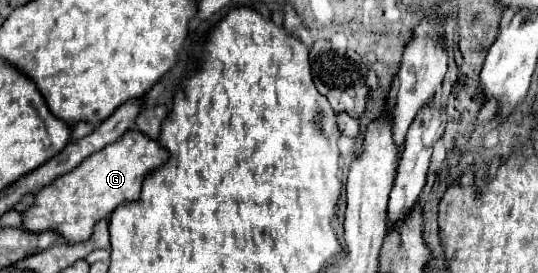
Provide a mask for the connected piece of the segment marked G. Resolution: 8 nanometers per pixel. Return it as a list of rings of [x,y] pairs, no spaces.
[[[126,131],[122,139],[96,151],[74,171],[58,177],[50,187],[42,187],[42,191],[34,195],[32,207],[22,213],[22,227],[34,233],[54,231],[68,243],[86,241],[100,219],[106,219],[120,203],[136,201],[140,197],[144,175],[166,163],[166,159],[168,153],[158,141],[142,135],[140,131]]]

